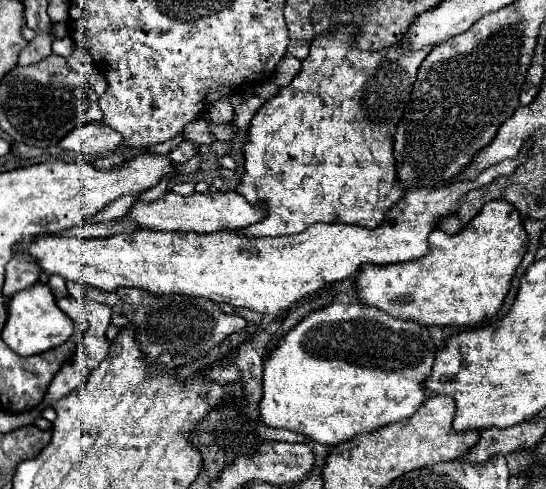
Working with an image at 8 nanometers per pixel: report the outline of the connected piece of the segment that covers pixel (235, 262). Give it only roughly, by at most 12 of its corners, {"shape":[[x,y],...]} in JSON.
{"shape":[[526,160],[408,190],[370,230],[32,236],[46,276],[286,312],[362,264],[416,260],[438,218]]}

